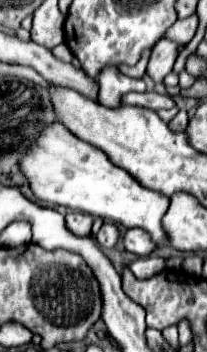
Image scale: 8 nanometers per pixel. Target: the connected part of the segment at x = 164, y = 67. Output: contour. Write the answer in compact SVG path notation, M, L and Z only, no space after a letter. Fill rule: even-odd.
M172 39L158 41L158 45L152 49L146 73L154 81L162 81L172 71L174 61L178 59L178 51L180 51L180 45L176 41L172 41Z

